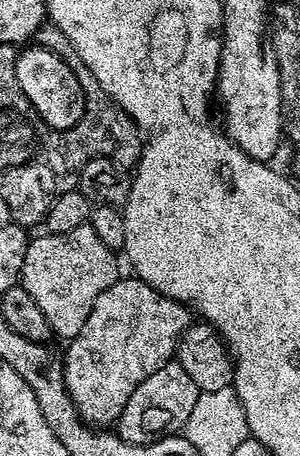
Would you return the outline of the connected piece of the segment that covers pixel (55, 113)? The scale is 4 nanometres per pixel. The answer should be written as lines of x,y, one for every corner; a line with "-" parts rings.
33,44
30,50
16,55
17,83
35,108
41,121
51,130
69,130
85,115
85,93
71,68
55,52
45,50
39,44

